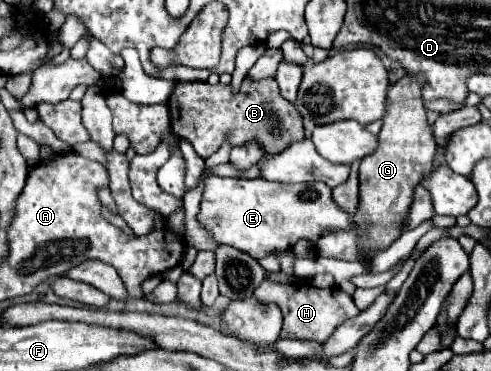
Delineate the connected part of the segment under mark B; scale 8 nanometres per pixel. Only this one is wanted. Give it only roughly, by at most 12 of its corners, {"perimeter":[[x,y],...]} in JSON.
{"perimeter":[[276,81],[176,83],[172,131],[202,159],[230,137],[270,155],[304,139]]}

